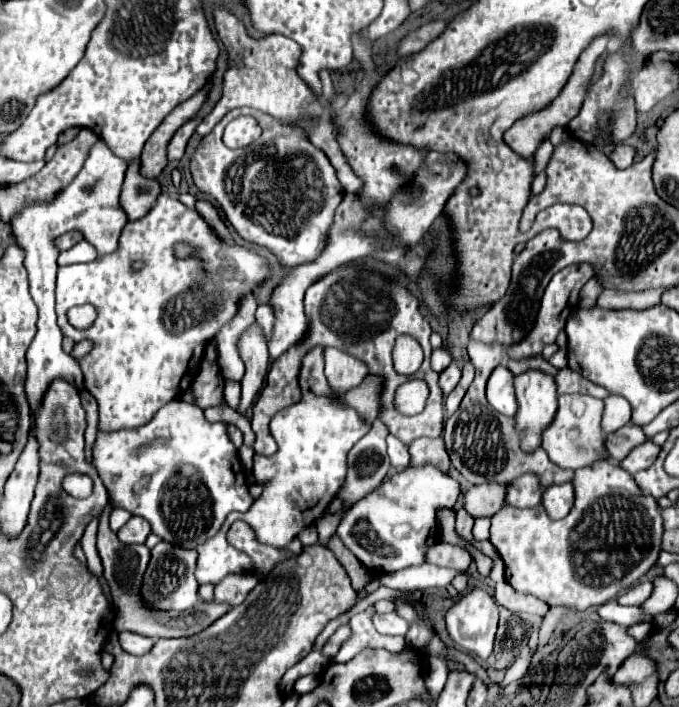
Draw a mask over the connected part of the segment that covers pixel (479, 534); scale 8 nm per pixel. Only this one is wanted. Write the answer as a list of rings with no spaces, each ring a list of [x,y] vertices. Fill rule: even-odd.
[[[485,517],[475,519],[473,539],[475,539],[475,541],[485,541],[485,539],[489,539],[489,519],[485,519]]]

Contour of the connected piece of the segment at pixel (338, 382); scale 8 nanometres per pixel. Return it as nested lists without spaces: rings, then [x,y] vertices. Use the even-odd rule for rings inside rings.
[[[325,348],[324,373],[333,389],[347,393],[357,387],[367,375],[367,367],[355,357],[341,351]]]

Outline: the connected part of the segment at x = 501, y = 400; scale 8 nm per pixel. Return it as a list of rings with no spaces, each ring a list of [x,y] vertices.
[[[499,365],[491,373],[487,381],[487,401],[501,415],[515,417],[517,401],[515,401],[515,391],[513,391],[513,373],[507,367]]]

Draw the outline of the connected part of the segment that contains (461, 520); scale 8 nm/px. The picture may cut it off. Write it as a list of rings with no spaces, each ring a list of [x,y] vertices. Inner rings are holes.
[[[463,501],[457,503],[457,507],[455,507],[455,517],[457,517],[457,525],[455,525],[457,533],[463,535],[463,537],[467,537],[467,539],[471,539],[473,519],[471,519],[471,515],[467,515],[467,511],[465,511],[465,507],[463,507]]]

